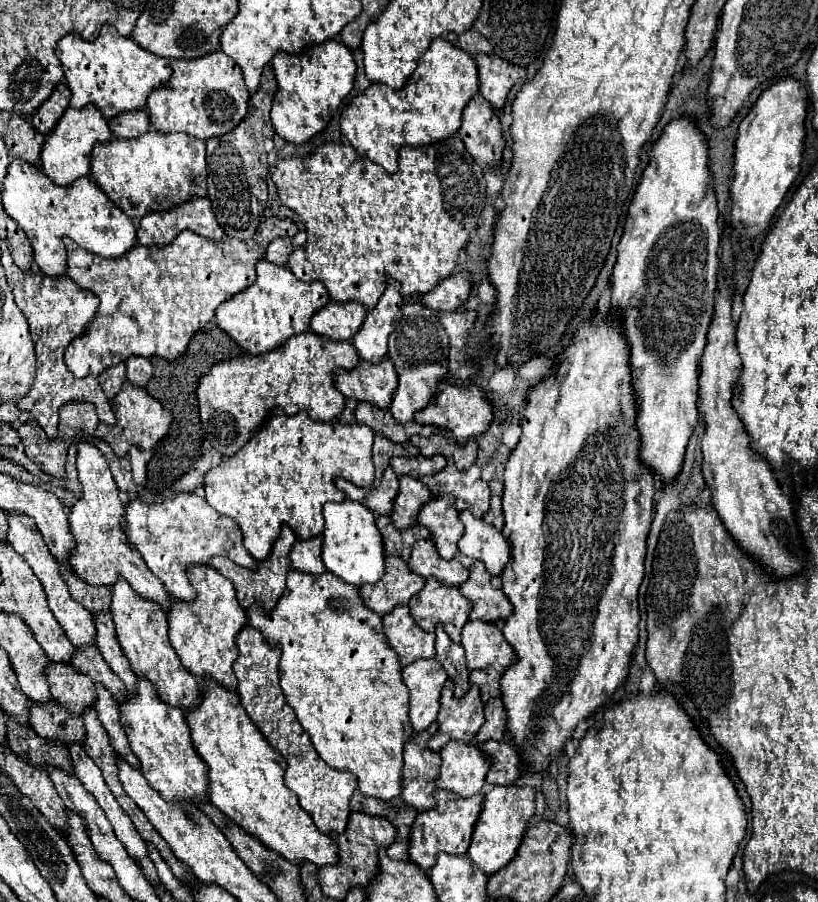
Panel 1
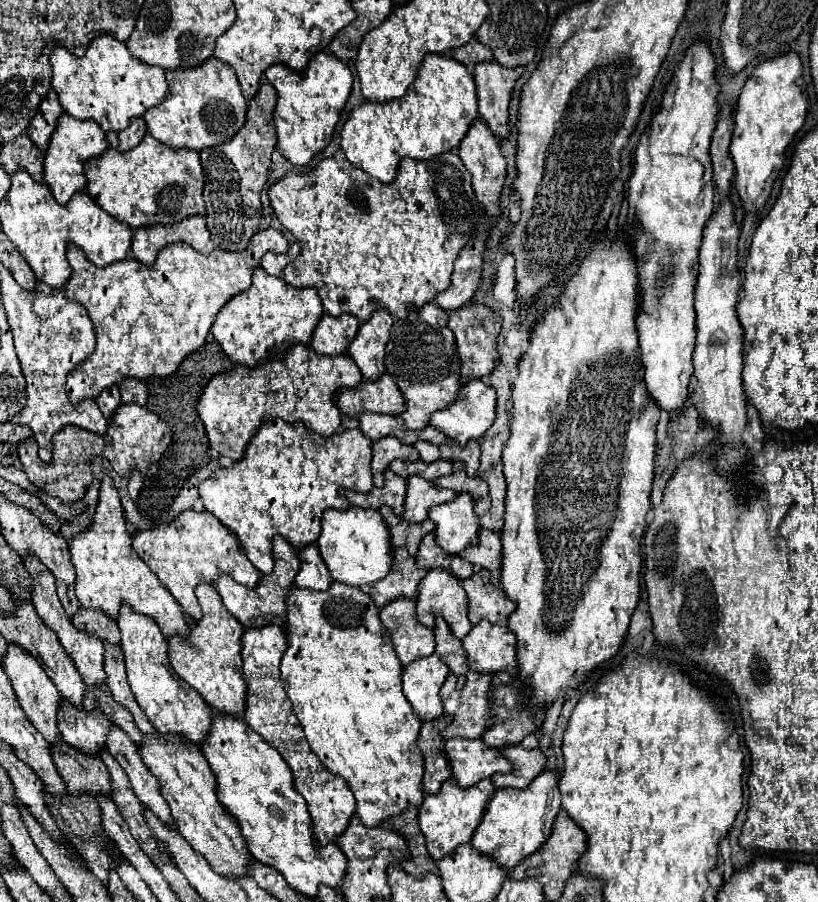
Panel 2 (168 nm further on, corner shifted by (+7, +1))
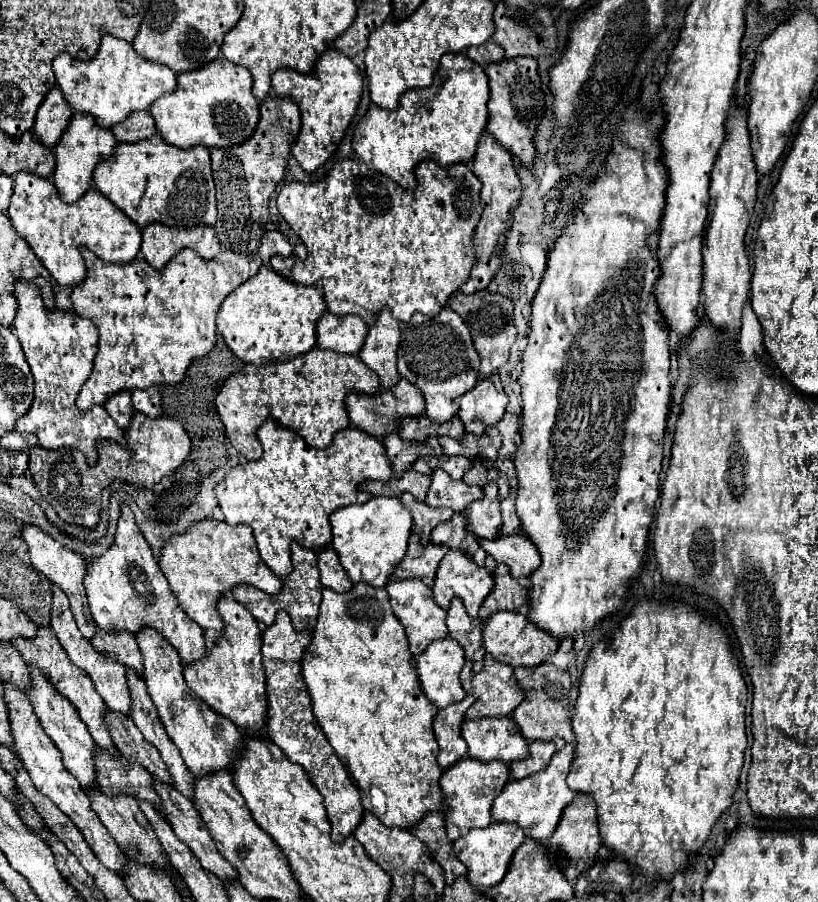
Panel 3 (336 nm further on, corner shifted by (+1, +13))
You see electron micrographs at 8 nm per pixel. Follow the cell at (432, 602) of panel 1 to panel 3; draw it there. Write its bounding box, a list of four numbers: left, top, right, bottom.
[433,549,493,619]

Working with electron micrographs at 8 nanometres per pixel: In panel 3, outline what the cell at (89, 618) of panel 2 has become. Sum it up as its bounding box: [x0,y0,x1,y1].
[93,629,143,679]

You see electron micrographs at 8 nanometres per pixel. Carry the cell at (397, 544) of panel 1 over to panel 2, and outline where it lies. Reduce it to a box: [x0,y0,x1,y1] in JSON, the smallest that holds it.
[379,507,435,557]

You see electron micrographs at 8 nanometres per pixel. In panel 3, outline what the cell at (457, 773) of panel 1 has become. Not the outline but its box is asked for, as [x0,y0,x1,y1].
[463,717,529,763]

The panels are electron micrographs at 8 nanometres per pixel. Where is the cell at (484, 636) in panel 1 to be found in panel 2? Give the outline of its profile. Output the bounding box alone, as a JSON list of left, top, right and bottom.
[461,621,515,673]

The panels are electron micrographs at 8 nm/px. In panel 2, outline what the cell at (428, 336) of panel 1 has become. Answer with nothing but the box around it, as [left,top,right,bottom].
[385,303,459,429]

